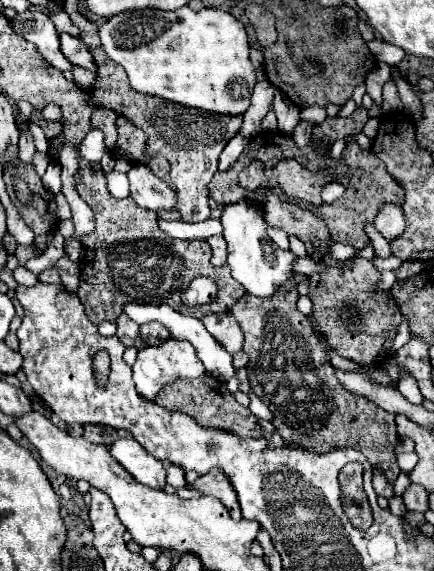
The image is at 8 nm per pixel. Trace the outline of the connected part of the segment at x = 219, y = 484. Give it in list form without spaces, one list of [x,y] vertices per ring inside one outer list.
[[[212,470],[212,472],[208,472],[206,476],[200,476],[200,478],[196,480],[196,484],[192,484],[192,486],[186,484],[186,488],[198,490],[198,492],[204,494],[204,496],[214,496],[214,498],[218,498],[218,500],[226,506],[226,510],[230,512],[230,516],[232,516],[236,522],[242,518],[240,506],[238,506],[238,500],[236,500],[236,492],[234,492],[234,488],[230,486],[230,482],[226,480],[226,476],[224,476],[220,470]]]

